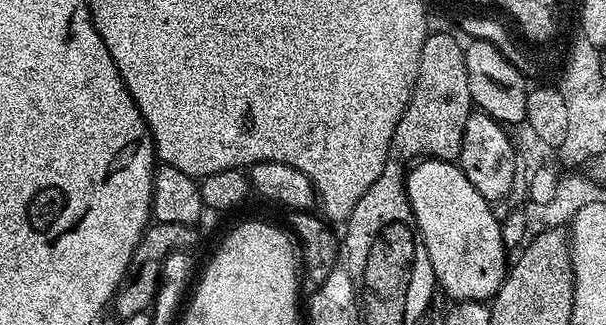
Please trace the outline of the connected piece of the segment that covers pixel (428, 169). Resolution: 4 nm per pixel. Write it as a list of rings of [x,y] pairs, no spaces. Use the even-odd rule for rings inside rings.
[[[424,158],[416,161],[415,166],[406,171],[407,199],[411,205],[411,211],[415,217],[415,223],[419,229],[421,240],[425,244],[425,252],[433,264],[436,283],[456,303],[477,301],[486,303],[495,297],[501,288],[503,279],[509,269],[509,257],[507,258],[507,246],[503,243],[503,230],[495,219],[492,203],[486,202],[469,184],[469,176],[455,162],[442,162],[439,158]]]

